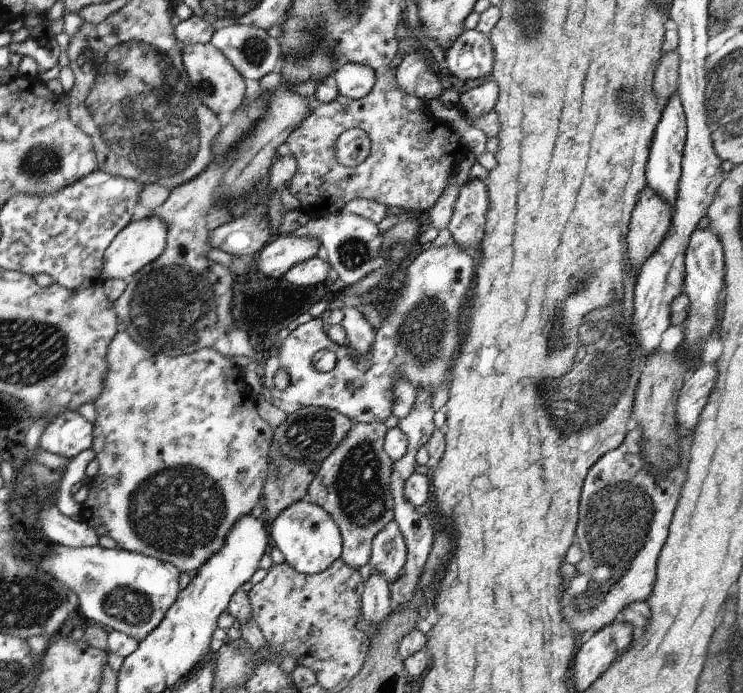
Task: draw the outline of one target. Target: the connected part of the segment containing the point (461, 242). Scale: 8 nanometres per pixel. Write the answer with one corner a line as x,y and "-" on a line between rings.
478,178
470,179
459,187
454,212
448,223
451,238
462,250
476,250
482,244
486,214
490,208
486,183

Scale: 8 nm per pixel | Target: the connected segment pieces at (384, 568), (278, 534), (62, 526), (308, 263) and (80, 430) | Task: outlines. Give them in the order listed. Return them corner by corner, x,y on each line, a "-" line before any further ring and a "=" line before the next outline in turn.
392,519
372,540
372,554
368,560
370,574
380,574
389,583
394,583
403,572
406,554
404,537
=
306,497
279,512
278,516
268,523
268,529
276,548
284,554
285,563
300,573
318,574
341,558
343,540
338,525
322,506
312,504
=
44,506
39,512
38,527
49,538
53,544
70,546
72,548
80,548
80,546
91,547
98,545
99,534
96,530
91,529
84,521
76,522
71,517
64,516
57,506
=
321,254
318,257
305,260
296,266
292,266
285,277
290,284
295,284
299,287
315,287
318,284
329,282
328,274
332,270
332,266
=
66,410
45,427
38,448
69,459
92,446
92,424
78,411

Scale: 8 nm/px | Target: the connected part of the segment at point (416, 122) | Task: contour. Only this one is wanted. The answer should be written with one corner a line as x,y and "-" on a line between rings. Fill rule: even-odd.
385,67
381,70
376,70
376,82
374,86
371,88
370,92
364,94
362,98
358,98
358,100
354,100
354,98
348,98
346,96
342,96
342,94
338,94
336,98
328,103
321,103
318,108
312,111
306,120
300,124
300,128
296,128
290,136
288,136
288,140
285,142
284,150
291,153
292,156
296,159
297,169
294,173
294,176
288,182
288,187
294,198
300,202
297,210
300,212
304,212
304,214
308,215
312,220
320,220
320,218
328,218
328,216
336,216
336,214
340,214
340,212
344,212
344,205
352,202
352,199
366,199
366,200
374,200
374,202
378,202
378,204
382,204
382,206
386,206
386,208
402,208
402,210
407,209
408,211
414,210
414,212
420,212
425,214
429,209
436,204
436,200
442,196
442,192
446,190
446,186
448,186
448,180
454,176
454,174
458,174
459,172
459,164
463,161
460,156
454,157
454,152
452,152
452,146
454,146
454,139
459,139
457,135
457,131
455,127
451,124
444,122
442,119
438,119
435,117
435,113
432,112
430,108
427,107
425,103
426,100
423,98
418,98
418,96
414,96
414,94
408,94
408,92
404,92
400,86
398,86
398,82
396,82
396,67
-
444,126
446,126
446,130
450,128
451,132
446,132
446,134
453,134
452,136
442,136
442,130
444,130
-
350,128
362,128
363,131
366,131
371,142
370,154
366,157
366,160
355,166
354,168
346,168
346,166
342,166
342,164
338,164
336,162
336,158
334,158
334,144
336,144
336,139
342,132
348,130

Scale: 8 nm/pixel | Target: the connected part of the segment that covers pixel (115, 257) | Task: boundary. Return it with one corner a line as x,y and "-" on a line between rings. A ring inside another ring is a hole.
148,216
130,222
130,228
126,228
126,232
122,232
122,236
114,240
114,244
109,244
110,252
105,252
106,276
102,276
102,279
128,280
146,265
153,263
164,252
164,249
168,248
167,230
166,224
158,216

